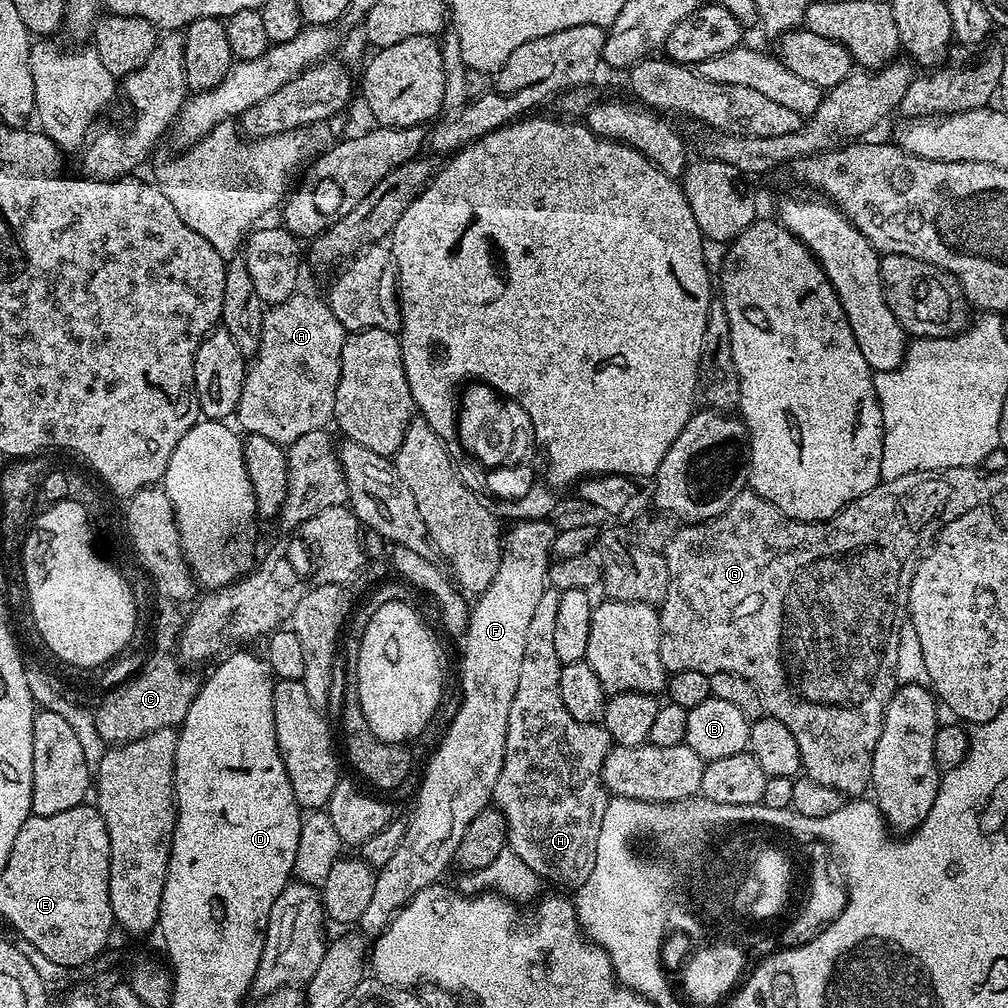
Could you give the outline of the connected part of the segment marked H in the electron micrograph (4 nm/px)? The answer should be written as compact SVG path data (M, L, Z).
M545 587L542 598L538 598L536 609L530 626L526 633L526 651L522 657L522 670L518 674L518 690L514 690L514 702L510 702L510 718L506 726L506 746L504 747L504 757L502 758L502 770L498 774L498 782L492 791L492 798L495 807L499 808L505 818L507 828L507 847L516 855L516 859L524 863L524 867L534 870L535 876L541 881L552 884L565 884L569 890L575 890L581 884L586 884L590 878L590 870L594 870L594 858L596 857L596 847L598 846L598 830L602 826L602 814L606 814L606 806L610 799L610 793L604 786L604 759L608 756L613 747L612 740L608 737L608 731L600 724L587 724L578 722L566 710L562 702L562 694L558 694L558 678L560 677L561 662L558 654L554 651L554 625L558 615L558 602L560 593L555 588Z

